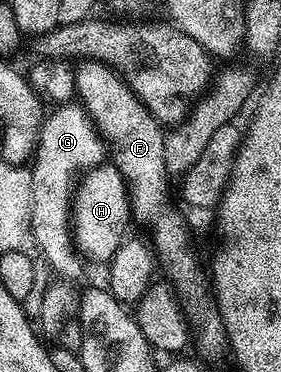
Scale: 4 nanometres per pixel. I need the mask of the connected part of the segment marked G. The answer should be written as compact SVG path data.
M65 102L56 108L58 109L55 112L50 115L48 113L42 121L40 138L37 142L37 147L34 149L29 168L32 176L32 216L30 218L30 226L33 242L36 248L38 246L46 262L57 276L45 290L44 288L42 289L41 295L43 294L43 296L39 304L37 322L42 335L47 338L48 336L58 337L65 325L70 323L70 320L80 311L83 298L78 288L83 276L83 264L73 231L73 203L78 180L88 174L88 172L100 167L107 158L106 141L95 127L93 119L85 111L84 105L77 102Z

